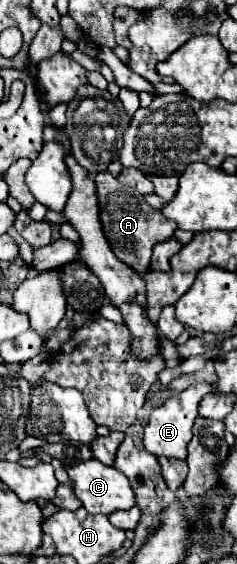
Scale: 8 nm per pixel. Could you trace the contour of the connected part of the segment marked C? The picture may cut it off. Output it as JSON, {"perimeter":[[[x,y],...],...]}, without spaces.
{"perimeter":[[[91,458],[87,462],[79,462],[67,468],[67,472],[73,480],[73,490],[77,498],[83,502],[83,508],[87,508],[89,514],[113,514],[117,510],[131,510],[133,506],[137,506],[135,492],[131,490],[129,480],[113,466],[105,466],[95,458]]]}

